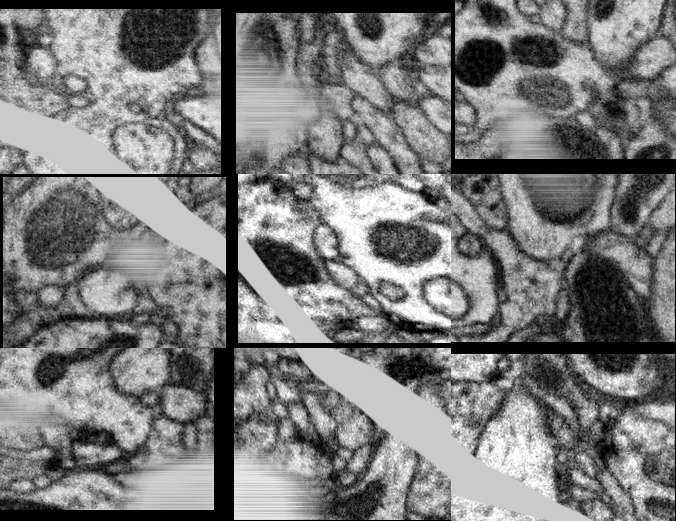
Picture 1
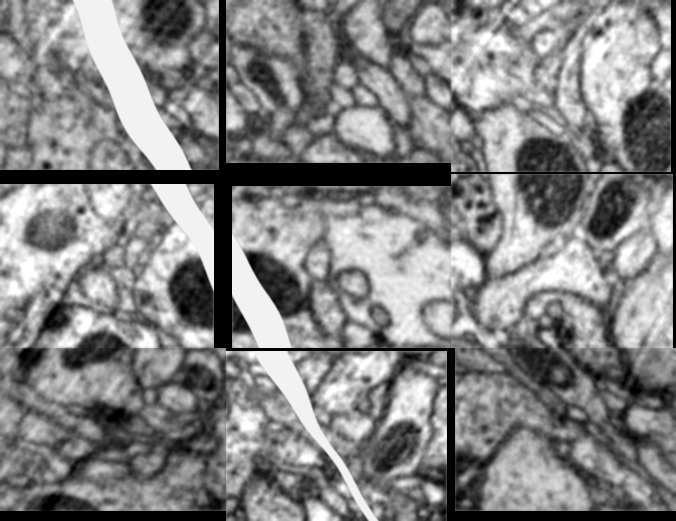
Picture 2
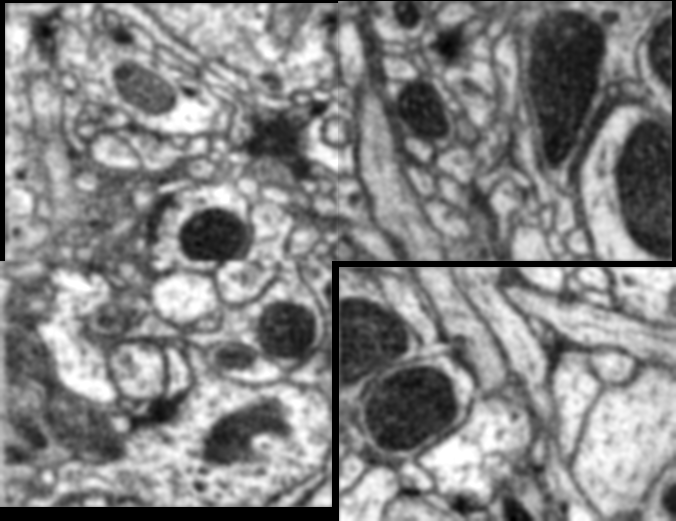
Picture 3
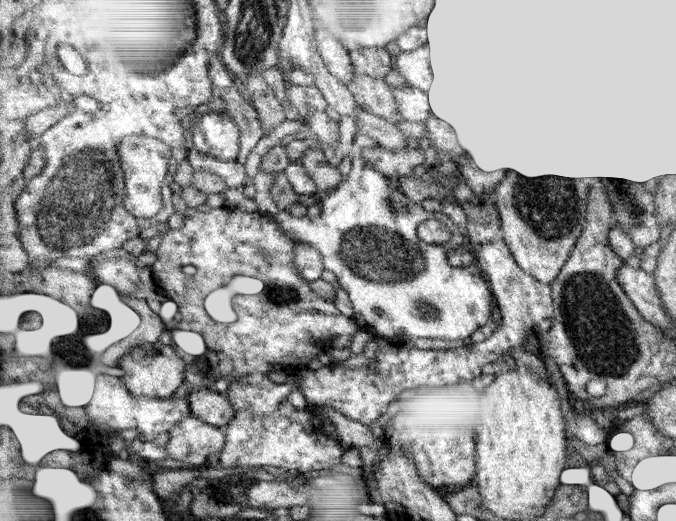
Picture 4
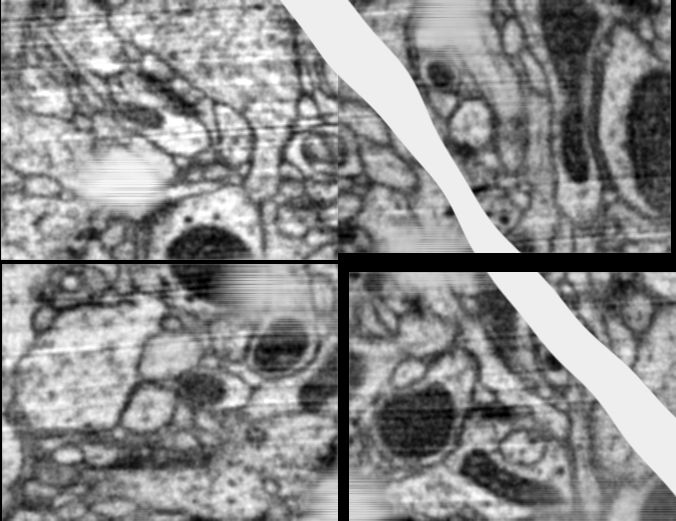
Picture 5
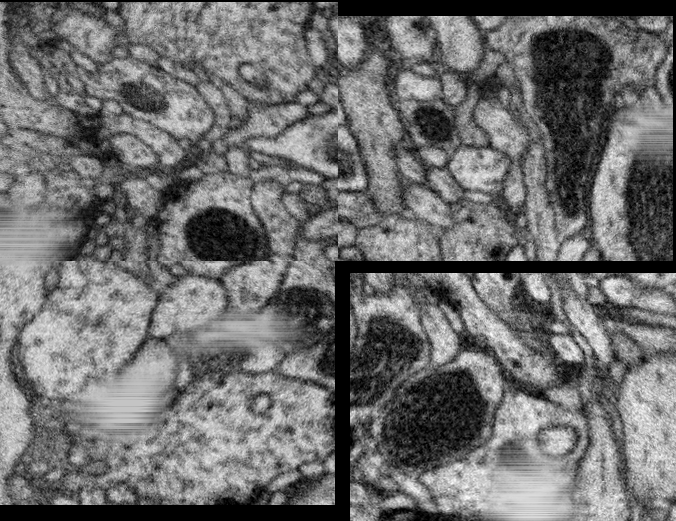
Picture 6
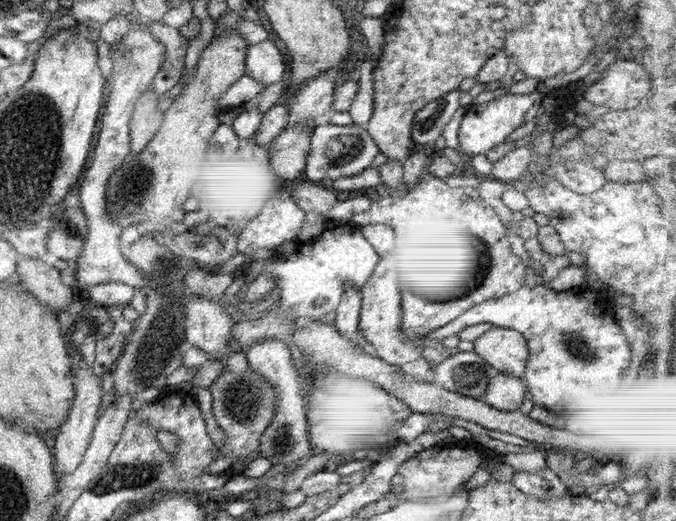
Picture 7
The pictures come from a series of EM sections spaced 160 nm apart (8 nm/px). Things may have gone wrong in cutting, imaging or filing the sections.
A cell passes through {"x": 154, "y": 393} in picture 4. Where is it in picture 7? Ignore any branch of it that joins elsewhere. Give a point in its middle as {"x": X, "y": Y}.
{"x": 505, "y": 352}

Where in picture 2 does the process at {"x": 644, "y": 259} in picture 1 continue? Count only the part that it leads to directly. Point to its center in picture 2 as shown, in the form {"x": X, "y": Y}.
{"x": 500, "y": 304}

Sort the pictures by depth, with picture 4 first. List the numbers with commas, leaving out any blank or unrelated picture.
4, 1, 2, 7, 5, 6, 3

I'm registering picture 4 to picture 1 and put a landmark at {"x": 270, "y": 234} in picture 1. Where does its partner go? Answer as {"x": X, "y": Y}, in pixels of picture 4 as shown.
{"x": 248, "y": 256}

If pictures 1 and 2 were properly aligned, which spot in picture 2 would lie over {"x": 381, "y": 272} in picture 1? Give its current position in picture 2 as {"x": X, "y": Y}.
{"x": 377, "y": 296}

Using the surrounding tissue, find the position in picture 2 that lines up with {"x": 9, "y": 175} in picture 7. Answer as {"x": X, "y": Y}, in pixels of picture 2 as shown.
{"x": 666, "y": 161}

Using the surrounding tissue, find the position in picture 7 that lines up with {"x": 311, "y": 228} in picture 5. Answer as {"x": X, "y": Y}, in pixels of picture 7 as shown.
{"x": 363, "y": 224}

